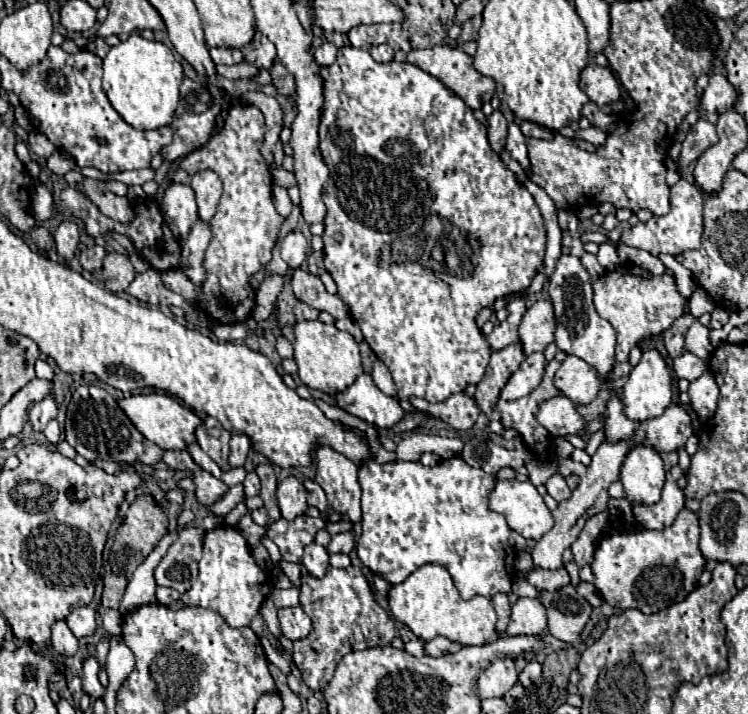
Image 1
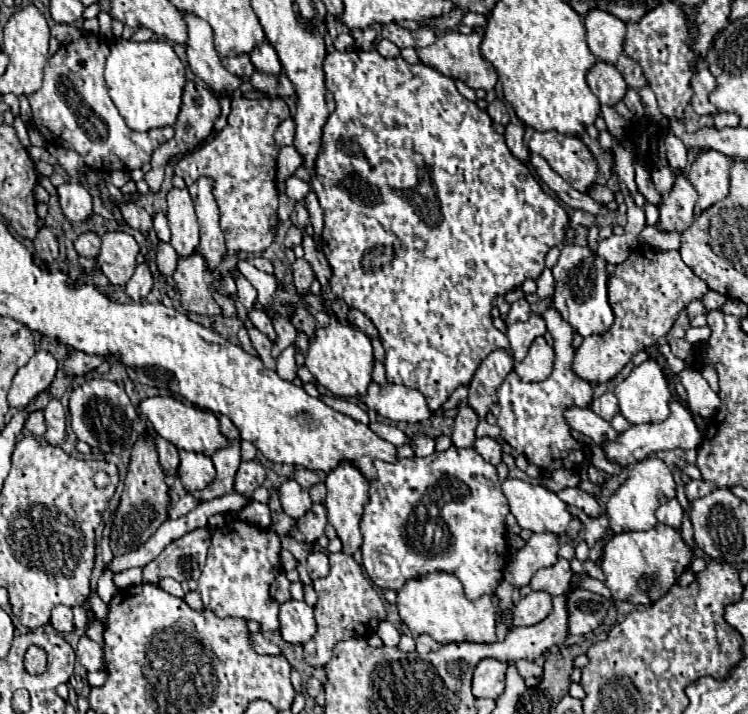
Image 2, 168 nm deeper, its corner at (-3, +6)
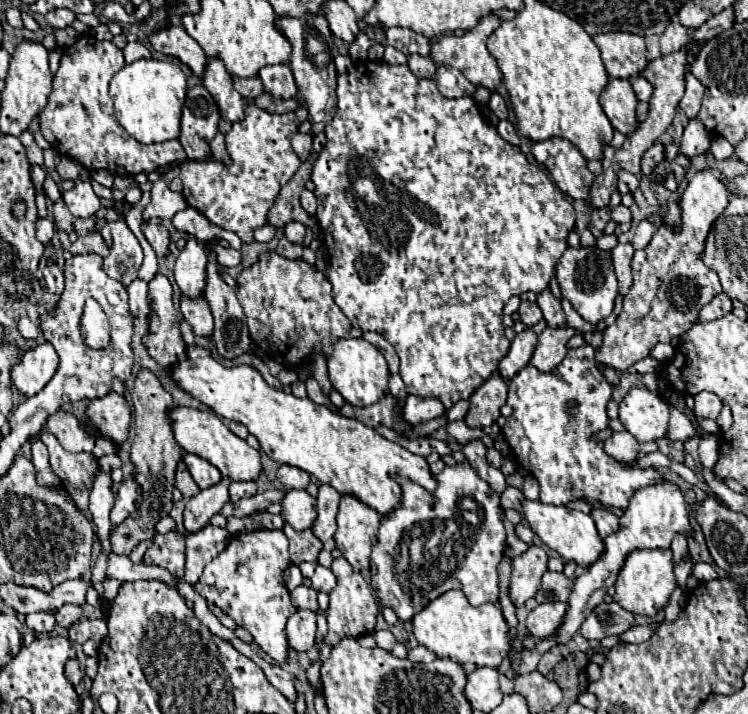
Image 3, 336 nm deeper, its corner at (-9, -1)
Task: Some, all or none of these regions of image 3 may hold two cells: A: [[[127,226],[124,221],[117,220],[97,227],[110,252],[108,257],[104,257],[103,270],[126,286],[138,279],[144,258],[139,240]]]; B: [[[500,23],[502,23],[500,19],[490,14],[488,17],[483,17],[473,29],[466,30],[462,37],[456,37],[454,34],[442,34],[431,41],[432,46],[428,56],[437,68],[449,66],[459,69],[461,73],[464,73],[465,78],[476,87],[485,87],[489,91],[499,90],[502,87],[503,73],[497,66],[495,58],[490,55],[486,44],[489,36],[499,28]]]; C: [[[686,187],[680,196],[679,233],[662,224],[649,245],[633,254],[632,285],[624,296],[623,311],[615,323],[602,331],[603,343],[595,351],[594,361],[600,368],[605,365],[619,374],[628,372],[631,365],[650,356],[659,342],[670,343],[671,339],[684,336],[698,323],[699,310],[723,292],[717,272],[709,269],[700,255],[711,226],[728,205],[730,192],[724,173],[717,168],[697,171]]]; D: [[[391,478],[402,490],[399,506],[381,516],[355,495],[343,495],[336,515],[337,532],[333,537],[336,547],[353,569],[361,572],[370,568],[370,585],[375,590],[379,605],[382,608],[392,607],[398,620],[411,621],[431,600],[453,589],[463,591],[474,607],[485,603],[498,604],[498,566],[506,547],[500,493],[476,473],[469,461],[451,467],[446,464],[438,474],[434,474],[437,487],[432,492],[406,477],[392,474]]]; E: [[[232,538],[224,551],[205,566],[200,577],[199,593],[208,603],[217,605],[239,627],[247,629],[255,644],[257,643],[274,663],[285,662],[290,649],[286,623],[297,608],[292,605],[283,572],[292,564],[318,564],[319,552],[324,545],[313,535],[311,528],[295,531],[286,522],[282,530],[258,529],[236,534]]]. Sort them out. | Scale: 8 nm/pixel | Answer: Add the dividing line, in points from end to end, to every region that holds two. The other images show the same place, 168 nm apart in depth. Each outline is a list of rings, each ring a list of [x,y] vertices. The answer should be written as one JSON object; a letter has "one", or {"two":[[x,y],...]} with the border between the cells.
{"A":"one","B":"one","C":"one","D":{"two":[[382,516],[369,553],[370,567]]},"E":{"two":[[282,530],[287,540],[287,549],[292,563]]}}

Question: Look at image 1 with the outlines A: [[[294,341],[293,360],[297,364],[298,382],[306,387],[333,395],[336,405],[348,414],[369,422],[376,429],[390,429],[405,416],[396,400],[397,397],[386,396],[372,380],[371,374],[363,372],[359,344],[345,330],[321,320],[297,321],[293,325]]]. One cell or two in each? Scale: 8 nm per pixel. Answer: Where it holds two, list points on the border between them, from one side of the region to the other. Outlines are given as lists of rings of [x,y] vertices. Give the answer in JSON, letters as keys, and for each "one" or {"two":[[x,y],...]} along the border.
{"A":{"two":[[363,373],[348,387],[337,391],[333,395]]}}

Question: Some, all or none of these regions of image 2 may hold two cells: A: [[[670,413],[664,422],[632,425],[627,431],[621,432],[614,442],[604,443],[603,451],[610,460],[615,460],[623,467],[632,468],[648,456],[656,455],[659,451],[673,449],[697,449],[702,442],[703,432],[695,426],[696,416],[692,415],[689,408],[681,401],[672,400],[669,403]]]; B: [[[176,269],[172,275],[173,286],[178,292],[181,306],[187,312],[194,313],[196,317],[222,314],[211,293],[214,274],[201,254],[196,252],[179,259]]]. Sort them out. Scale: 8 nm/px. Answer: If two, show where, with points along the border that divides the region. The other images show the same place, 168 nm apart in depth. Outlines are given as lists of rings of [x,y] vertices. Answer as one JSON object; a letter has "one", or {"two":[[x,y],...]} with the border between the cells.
{"A":"one","B":"one"}

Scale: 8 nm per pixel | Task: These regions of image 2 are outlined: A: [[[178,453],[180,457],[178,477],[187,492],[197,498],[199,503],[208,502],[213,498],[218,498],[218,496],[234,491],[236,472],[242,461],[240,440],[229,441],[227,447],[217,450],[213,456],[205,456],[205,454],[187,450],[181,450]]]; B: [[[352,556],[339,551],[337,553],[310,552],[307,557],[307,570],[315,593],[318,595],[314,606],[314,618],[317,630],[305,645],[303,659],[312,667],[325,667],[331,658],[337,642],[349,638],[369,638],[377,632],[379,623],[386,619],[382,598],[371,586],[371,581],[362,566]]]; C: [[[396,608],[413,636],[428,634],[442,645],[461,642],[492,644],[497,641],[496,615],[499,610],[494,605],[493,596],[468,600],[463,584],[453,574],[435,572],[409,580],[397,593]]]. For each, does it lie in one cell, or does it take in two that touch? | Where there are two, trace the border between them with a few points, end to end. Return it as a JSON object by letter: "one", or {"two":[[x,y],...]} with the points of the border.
{"A":{"two":[[210,456],[215,471],[213,480],[202,488],[192,489],[189,492]]},"B":{"two":[[328,554],[328,572],[313,581]]},"C":"one"}

